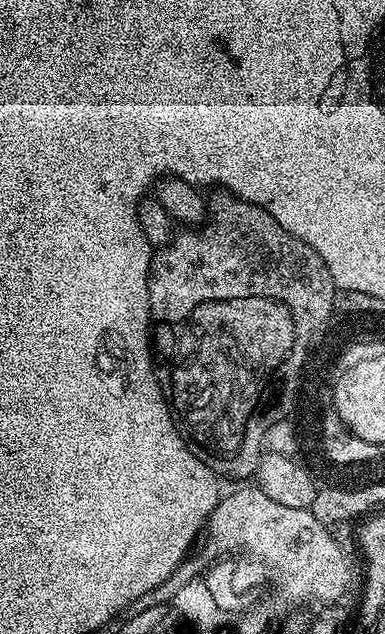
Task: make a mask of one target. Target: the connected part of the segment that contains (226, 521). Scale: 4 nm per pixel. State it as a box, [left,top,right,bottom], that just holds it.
[173,487,351,609]

